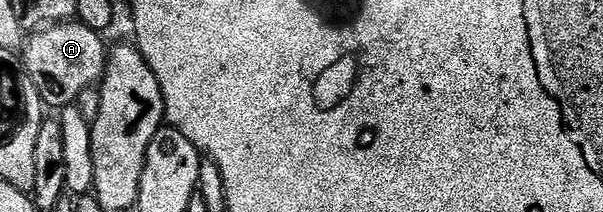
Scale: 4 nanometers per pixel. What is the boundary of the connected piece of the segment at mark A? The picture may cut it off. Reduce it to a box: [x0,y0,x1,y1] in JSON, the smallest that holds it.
[22,21,109,109]

